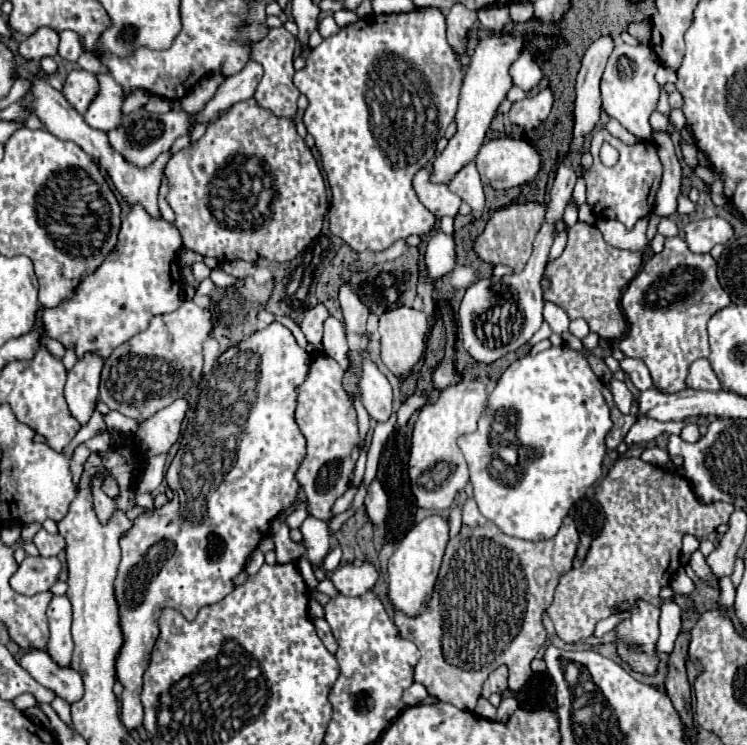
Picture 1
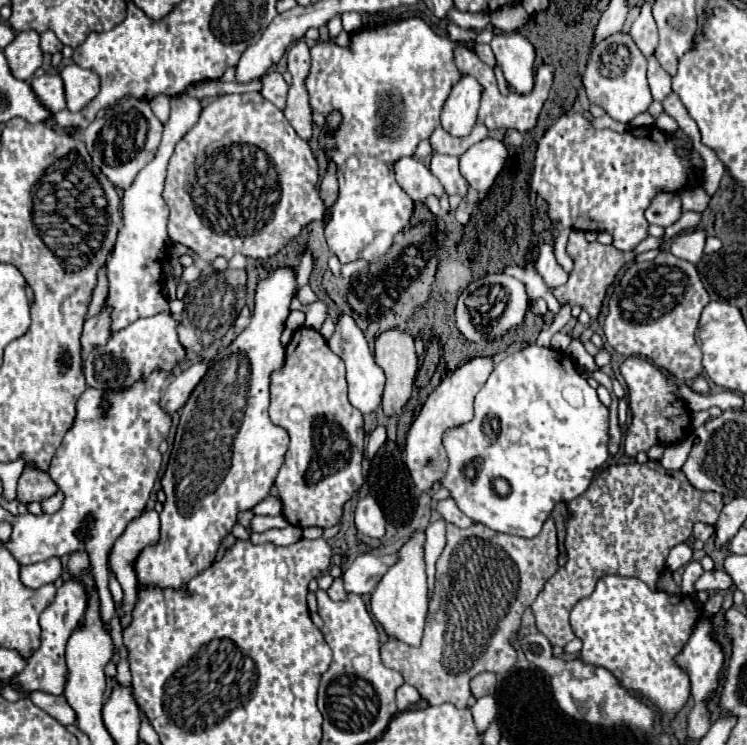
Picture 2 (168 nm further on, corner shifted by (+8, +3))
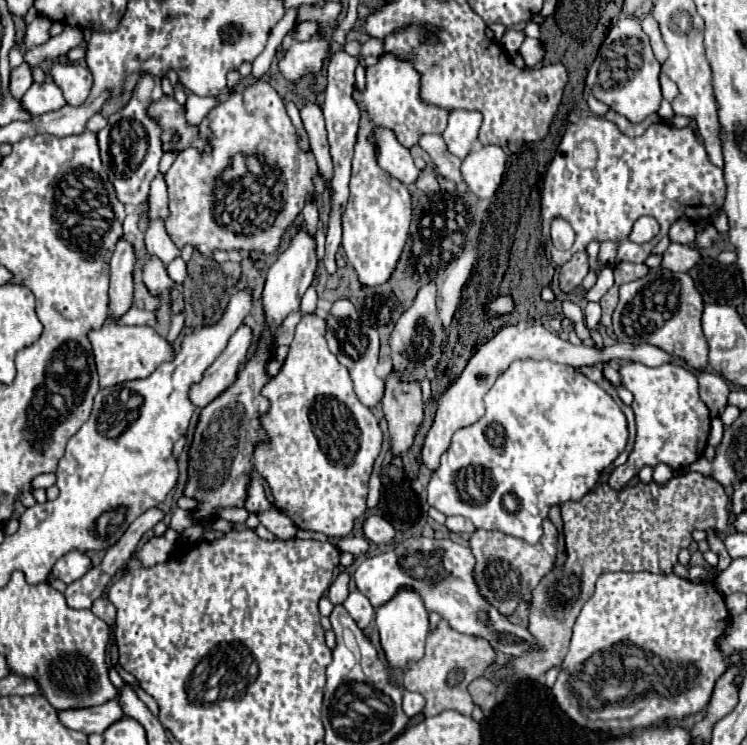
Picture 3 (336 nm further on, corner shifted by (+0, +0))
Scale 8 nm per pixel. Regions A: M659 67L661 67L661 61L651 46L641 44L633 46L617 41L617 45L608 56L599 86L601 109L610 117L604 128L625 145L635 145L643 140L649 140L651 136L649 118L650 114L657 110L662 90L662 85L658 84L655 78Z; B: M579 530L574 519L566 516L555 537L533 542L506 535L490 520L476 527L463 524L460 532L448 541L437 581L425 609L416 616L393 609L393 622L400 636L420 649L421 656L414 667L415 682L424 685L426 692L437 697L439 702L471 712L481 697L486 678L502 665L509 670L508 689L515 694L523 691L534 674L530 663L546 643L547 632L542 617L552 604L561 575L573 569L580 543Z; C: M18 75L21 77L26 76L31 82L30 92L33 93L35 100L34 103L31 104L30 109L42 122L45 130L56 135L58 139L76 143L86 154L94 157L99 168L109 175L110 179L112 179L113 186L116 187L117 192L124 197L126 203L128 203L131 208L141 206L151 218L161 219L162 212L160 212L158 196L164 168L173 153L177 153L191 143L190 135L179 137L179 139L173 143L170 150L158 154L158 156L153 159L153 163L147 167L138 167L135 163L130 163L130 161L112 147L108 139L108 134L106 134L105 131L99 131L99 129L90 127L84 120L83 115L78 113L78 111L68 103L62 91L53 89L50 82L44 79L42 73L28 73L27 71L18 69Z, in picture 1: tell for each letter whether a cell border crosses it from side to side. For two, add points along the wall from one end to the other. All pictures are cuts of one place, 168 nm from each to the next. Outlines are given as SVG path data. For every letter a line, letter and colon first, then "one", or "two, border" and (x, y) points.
A: two, border (610, 118), (615, 118), (628, 130), (643, 139)
B: one
C: one

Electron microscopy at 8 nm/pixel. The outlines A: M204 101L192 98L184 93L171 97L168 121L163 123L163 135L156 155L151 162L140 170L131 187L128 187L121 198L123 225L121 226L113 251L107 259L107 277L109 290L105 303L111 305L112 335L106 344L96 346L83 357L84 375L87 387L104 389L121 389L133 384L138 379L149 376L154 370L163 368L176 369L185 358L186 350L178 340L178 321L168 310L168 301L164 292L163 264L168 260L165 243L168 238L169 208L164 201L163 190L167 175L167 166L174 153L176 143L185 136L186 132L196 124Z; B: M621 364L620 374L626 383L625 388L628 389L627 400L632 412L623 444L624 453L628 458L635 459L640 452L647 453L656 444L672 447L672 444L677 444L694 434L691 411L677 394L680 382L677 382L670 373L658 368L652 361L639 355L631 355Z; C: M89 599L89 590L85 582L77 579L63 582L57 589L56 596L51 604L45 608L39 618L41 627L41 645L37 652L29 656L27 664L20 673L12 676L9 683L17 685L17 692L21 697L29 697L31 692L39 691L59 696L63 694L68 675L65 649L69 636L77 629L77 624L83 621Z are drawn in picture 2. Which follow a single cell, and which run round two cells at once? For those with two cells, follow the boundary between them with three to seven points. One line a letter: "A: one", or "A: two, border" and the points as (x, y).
A: two, border (166, 312), (162, 311), (154, 315), (139, 317), (122, 329), (112, 332)
B: one
C: one

